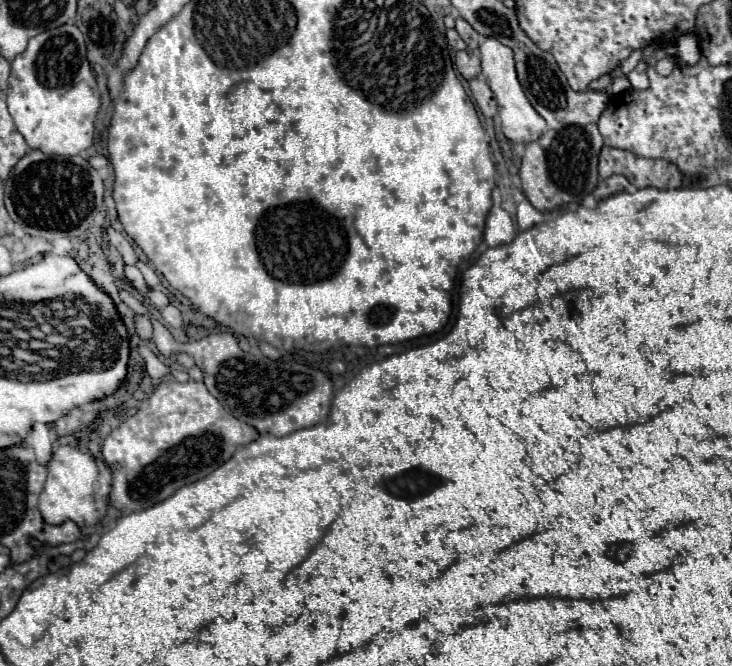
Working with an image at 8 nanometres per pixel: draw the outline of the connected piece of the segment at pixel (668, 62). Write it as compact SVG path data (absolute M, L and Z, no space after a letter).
M666 56L666 58L662 58L662 60L658 60L654 64L654 68L656 68L656 72L660 76L668 76L674 70L674 66L676 66L676 58L674 56Z

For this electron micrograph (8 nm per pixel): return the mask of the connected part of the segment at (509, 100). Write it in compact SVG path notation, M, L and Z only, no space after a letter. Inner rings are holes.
M486 38L484 44L480 44L480 58L482 58L482 76L498 100L498 114L502 120L504 136L510 142L522 142L522 144L530 144L530 142L538 140L546 132L546 122L532 108L532 104L528 102L528 98L516 78L512 50L508 46L500 44L496 38Z

